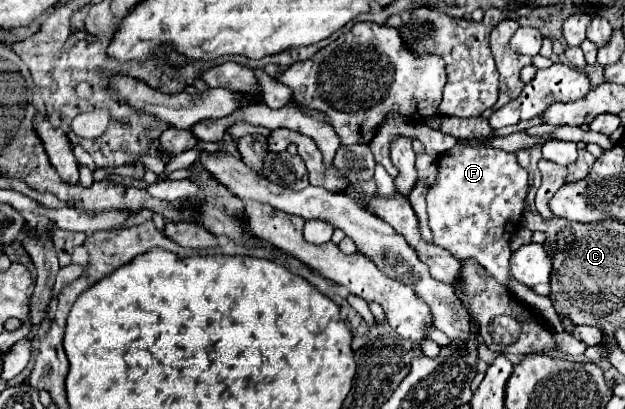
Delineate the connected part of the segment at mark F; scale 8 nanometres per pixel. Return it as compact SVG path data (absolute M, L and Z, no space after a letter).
M454 146L438 158L436 182L430 186L426 196L434 244L442 246L458 260L476 260L494 280L498 280L504 288L508 288L512 296L516 296L512 290L512 278L508 268L508 260L512 254L510 238L520 228L520 220L526 208L526 194L528 172L516 162L514 154L490 146Z

